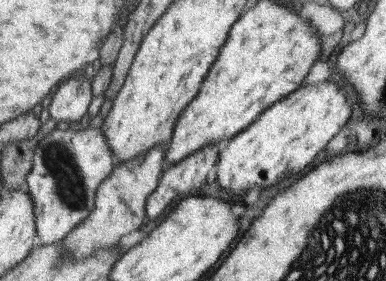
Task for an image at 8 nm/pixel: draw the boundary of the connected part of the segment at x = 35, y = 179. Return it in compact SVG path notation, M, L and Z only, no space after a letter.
M59 125L49 136L44 137L35 148L33 167L27 174L25 189L34 200L35 219L38 222L40 245L51 245L62 241L74 230L94 208L96 191L101 182L110 177L115 166L112 151L108 148L103 129L92 129L90 125L82 131L73 131L69 125Z

